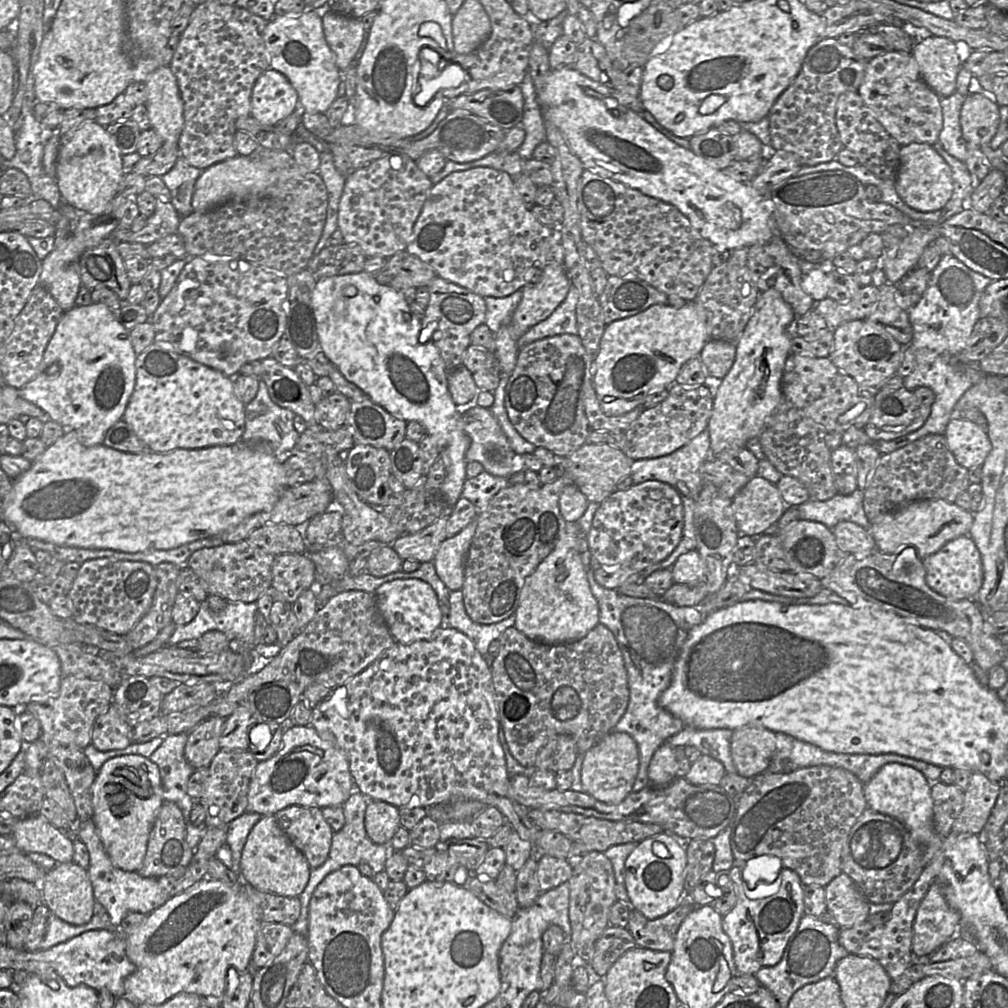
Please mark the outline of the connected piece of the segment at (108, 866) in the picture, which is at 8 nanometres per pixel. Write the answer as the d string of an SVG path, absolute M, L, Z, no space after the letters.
M93 819L78 823L76 832L89 853L87 870L94 897L108 913L111 927L119 928L122 919L129 912L140 912L148 915L170 898L167 892L158 884L157 878L142 877L136 871L125 871L113 865L104 849Z

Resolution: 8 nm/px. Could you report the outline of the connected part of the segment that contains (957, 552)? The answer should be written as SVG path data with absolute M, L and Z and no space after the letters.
M969 535L948 541L938 551L922 559L926 583L939 594L950 599L973 599L983 583L981 554Z

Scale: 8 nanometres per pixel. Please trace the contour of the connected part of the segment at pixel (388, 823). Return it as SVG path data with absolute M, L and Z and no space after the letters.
M370 800L365 811L364 825L372 842L390 845L401 826L399 808L385 801Z

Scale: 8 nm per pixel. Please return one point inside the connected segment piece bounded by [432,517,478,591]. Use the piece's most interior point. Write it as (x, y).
(449, 561)

